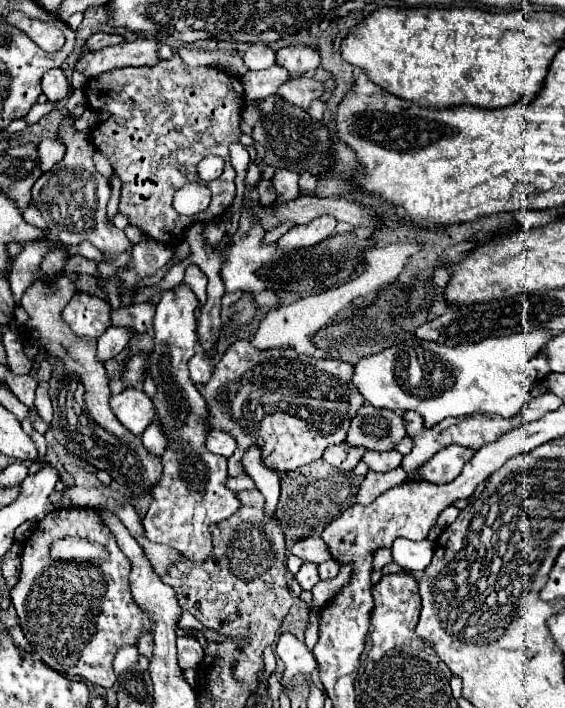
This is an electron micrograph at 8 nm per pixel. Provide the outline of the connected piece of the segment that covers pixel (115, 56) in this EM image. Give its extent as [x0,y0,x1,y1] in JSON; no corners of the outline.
[76,37,160,77]

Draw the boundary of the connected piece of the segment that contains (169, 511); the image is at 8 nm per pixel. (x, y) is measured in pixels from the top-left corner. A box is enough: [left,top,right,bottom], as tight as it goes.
[144,285,238,561]

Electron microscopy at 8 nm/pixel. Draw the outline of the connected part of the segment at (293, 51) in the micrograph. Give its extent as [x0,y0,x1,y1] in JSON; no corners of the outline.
[276,45,320,77]

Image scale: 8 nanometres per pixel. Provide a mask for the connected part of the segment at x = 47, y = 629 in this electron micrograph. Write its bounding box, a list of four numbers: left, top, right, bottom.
[12,507,154,689]

